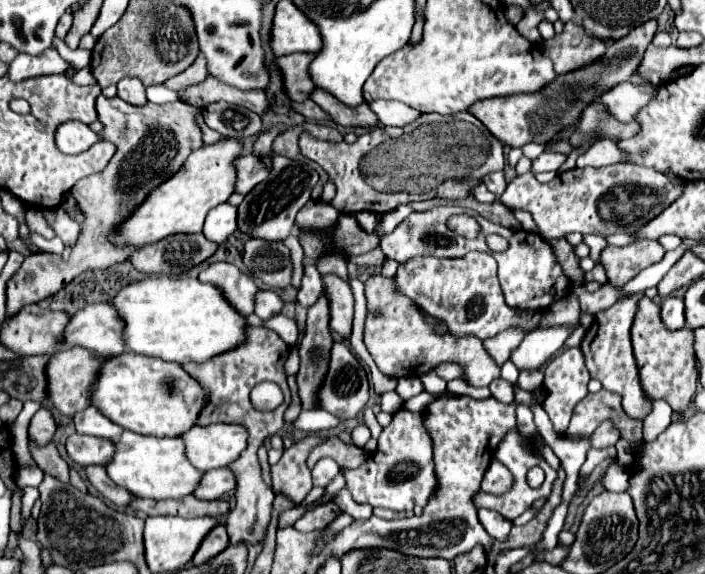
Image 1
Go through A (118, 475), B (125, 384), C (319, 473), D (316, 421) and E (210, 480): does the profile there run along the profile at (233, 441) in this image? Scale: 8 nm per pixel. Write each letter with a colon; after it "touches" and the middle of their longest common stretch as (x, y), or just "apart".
A: touches (188, 459)
B: touches (188, 429)
C: apart
D: apart
E: touches (216, 467)

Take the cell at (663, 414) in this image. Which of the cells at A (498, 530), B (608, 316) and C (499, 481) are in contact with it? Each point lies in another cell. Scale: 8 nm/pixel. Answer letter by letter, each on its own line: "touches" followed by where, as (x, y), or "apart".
A: apart
B: touches (649, 412)
C: apart

